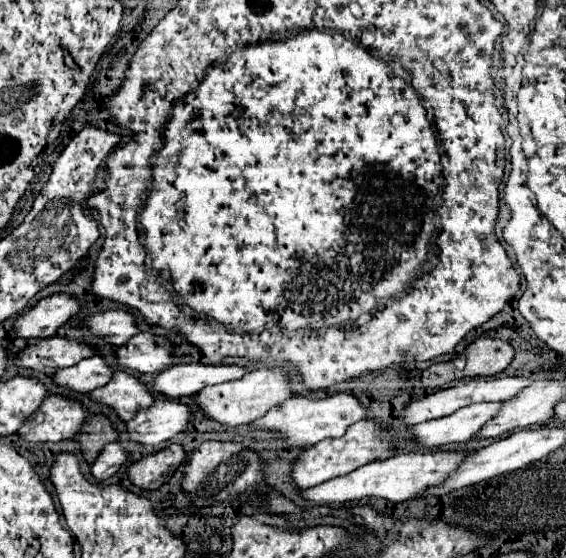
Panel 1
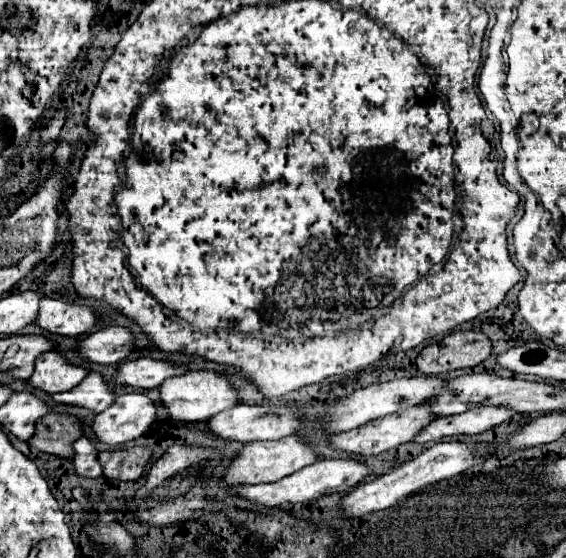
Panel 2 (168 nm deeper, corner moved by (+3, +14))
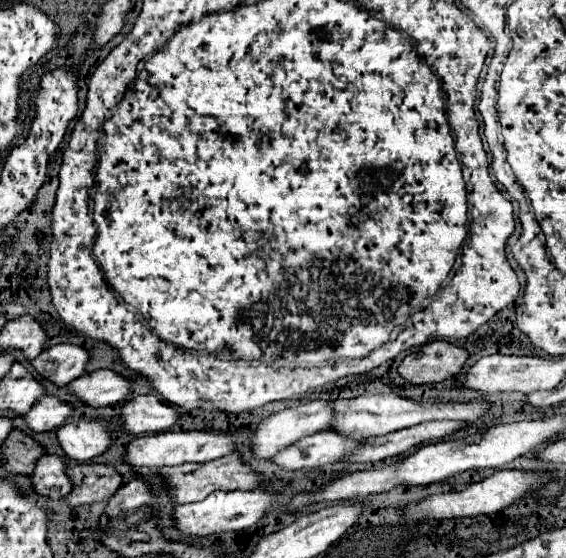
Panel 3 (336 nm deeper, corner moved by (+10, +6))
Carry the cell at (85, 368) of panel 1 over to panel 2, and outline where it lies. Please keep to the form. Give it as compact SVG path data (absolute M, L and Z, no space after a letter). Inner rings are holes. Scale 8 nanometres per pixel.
M48 351L34 361L34 373L28 377L28 383L34 389L40 389L44 393L62 393L78 385L88 373L82 367L74 367L66 363L62 353Z

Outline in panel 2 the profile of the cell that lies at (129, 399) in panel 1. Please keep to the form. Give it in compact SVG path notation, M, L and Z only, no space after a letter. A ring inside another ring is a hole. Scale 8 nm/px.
M88 373L80 385L76 385L70 391L56 393L54 403L60 405L74 405L74 407L86 407L92 413L100 413L108 409L114 401L114 391L104 383L104 379L98 373Z

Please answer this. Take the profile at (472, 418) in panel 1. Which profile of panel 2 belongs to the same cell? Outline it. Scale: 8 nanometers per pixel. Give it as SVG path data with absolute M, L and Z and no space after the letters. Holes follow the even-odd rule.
M418 405L414 409L404 409L402 413L394 413L394 415L386 415L386 417L380 417L380 419L374 419L374 421L368 421L366 425L362 427L356 427L352 431L344 431L344 433L338 433L338 435L332 435L330 437L330 443L334 449L338 451L344 451L348 455L380 455L388 449L394 449L402 443L408 443L412 441L418 431L422 427L426 427L430 421L434 421L436 417L428 411L426 405Z

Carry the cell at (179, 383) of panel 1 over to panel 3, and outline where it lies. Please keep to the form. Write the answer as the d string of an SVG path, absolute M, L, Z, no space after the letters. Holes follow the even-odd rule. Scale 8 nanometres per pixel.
M99 369L71 381L69 391L91 407L105 407L105 405L115 405L119 401L125 401L129 397L131 379L111 369Z

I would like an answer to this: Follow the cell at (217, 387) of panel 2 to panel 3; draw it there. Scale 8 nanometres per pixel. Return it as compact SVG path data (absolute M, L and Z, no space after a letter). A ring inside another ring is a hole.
M147 393L127 401L123 405L121 417L127 433L141 435L141 433L169 431L173 425L179 425L183 415L175 411L171 405L157 401L153 393Z

